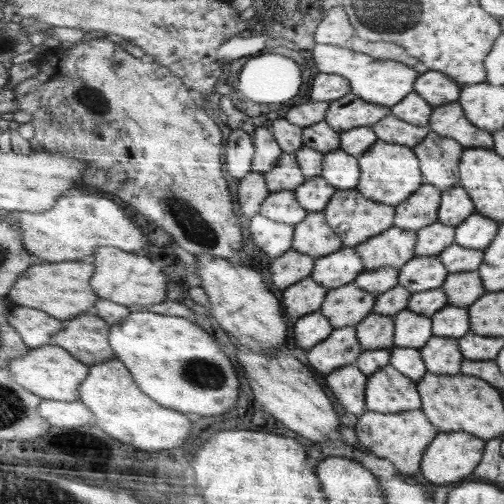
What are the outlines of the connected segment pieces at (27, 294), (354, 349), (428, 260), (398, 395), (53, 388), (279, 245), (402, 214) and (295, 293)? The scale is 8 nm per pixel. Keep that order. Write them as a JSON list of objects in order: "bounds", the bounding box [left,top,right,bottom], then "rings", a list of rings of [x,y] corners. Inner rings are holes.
[{"bounds":[8,261,100,320],"rings":[[[37,261],[30,271],[18,279],[14,290],[8,298],[18,305],[39,308],[60,320],[74,320],[98,306],[100,294],[94,290],[93,278],[98,266],[95,263],[86,264],[82,261],[64,261],[57,263]]]},{"bounds":[306,326,361,374],"rings":[[[355,326],[333,329],[320,344],[306,351],[310,366],[316,373],[330,374],[342,366],[353,364],[361,356],[360,340]]]},{"bounds":[398,255,449,294],"rings":[[[438,255],[414,256],[399,268],[398,285],[412,294],[443,287],[449,270]]]},{"bounds":[365,364,422,414],"rings":[[[390,364],[367,377],[365,411],[396,414],[422,406],[417,382]]]},{"bounds":[8,343,93,402],"rings":[[[54,343],[32,349],[28,355],[14,359],[14,363],[10,363],[8,369],[14,372],[14,376],[18,378],[18,382],[24,388],[30,389],[34,394],[38,394],[44,399],[64,402],[82,400],[82,396],[80,396],[82,384],[86,382],[90,376],[90,371],[93,370],[92,365],[78,360],[78,357],[74,356],[69,349]]]},{"bounds":[248,213,296,259],"rings":[[[258,213],[252,216],[248,228],[254,244],[273,259],[293,248],[296,229],[292,224],[282,224]]]},{"bounds":[393,183,441,230],"rings":[[[423,183],[421,188],[409,196],[405,203],[398,204],[395,207],[396,220],[393,226],[398,226],[406,230],[420,230],[429,227],[430,224],[437,222],[439,218],[439,209],[441,207],[441,192],[432,184]]]},{"bounds":[282,276,328,319],"rings":[[[311,276],[286,288],[282,294],[282,300],[286,299],[286,317],[301,319],[319,311],[328,292],[324,285],[312,280]]]}]

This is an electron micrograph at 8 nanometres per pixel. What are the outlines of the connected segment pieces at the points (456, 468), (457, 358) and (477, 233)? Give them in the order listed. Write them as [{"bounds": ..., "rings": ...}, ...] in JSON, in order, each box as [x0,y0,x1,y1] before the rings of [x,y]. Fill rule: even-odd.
[{"bounds":[418,432,485,486],"rings":[[[440,432],[425,452],[418,477],[428,485],[430,482],[436,482],[436,486],[462,481],[462,478],[472,474],[472,470],[480,463],[484,447],[485,440],[468,432]]]},{"bounds":[420,336,465,375],"rings":[[[433,336],[420,349],[420,354],[427,372],[432,374],[458,375],[462,371],[461,366],[465,360],[459,340],[442,336]]]},{"bounds":[455,212,500,250],"rings":[[[474,212],[456,227],[455,243],[465,248],[484,250],[496,239],[500,228],[500,221]]]}]

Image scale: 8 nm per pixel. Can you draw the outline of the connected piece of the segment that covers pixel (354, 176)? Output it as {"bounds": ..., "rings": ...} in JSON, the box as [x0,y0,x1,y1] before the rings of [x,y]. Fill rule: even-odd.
{"bounds":[321,148,360,190],"rings":[[[339,148],[323,154],[321,178],[336,190],[356,189],[360,168],[358,158]]]}

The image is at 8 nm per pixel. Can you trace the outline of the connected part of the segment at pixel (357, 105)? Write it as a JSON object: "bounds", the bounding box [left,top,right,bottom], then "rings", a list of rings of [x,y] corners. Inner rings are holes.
{"bounds":[325,93,390,134],"rings":[[[348,93],[329,104],[325,121],[332,130],[341,134],[361,126],[372,127],[388,114],[390,114],[390,107],[370,104],[369,101],[360,100],[355,94]]]}

